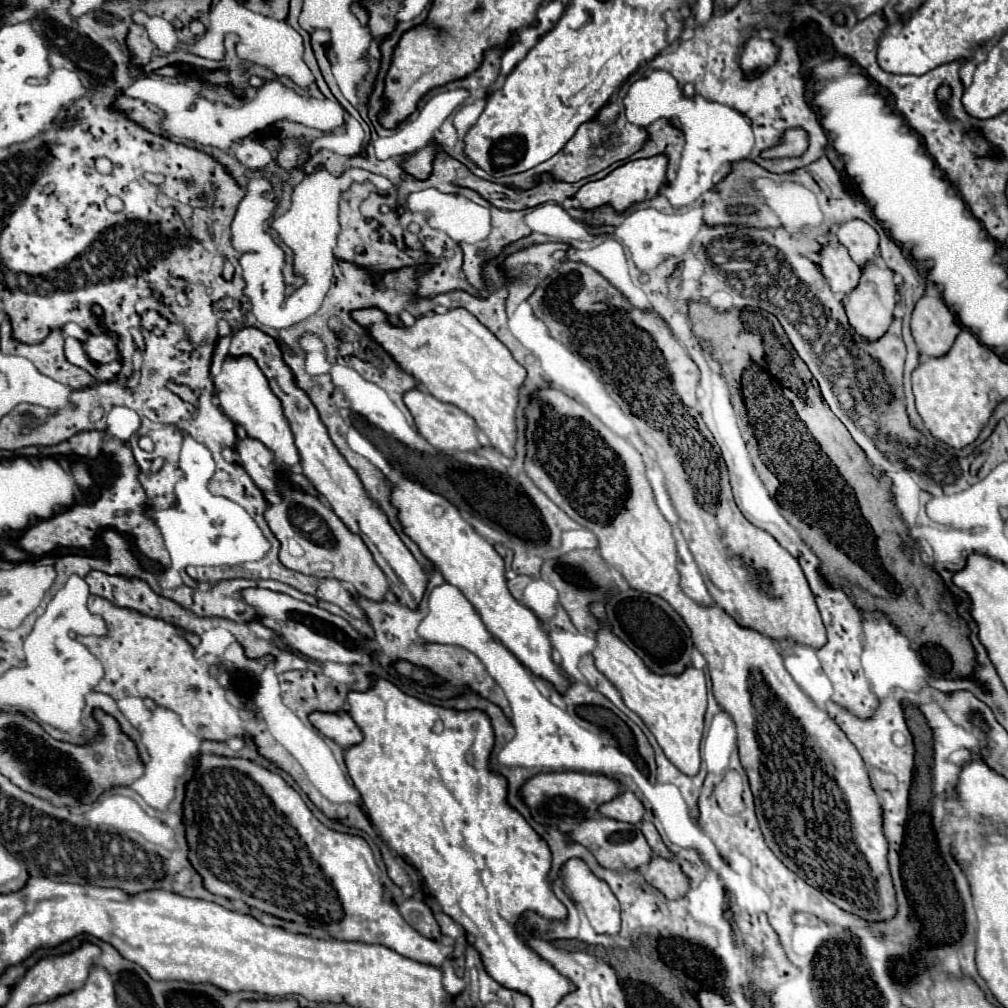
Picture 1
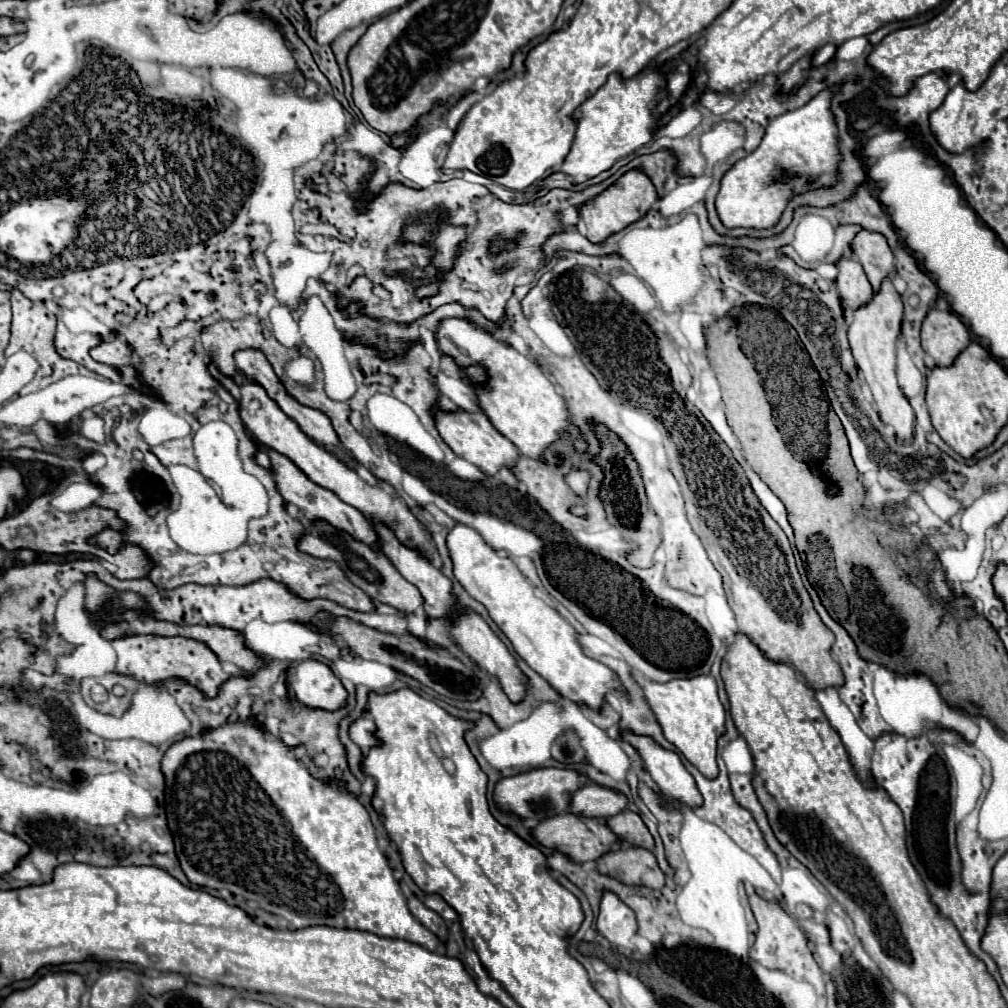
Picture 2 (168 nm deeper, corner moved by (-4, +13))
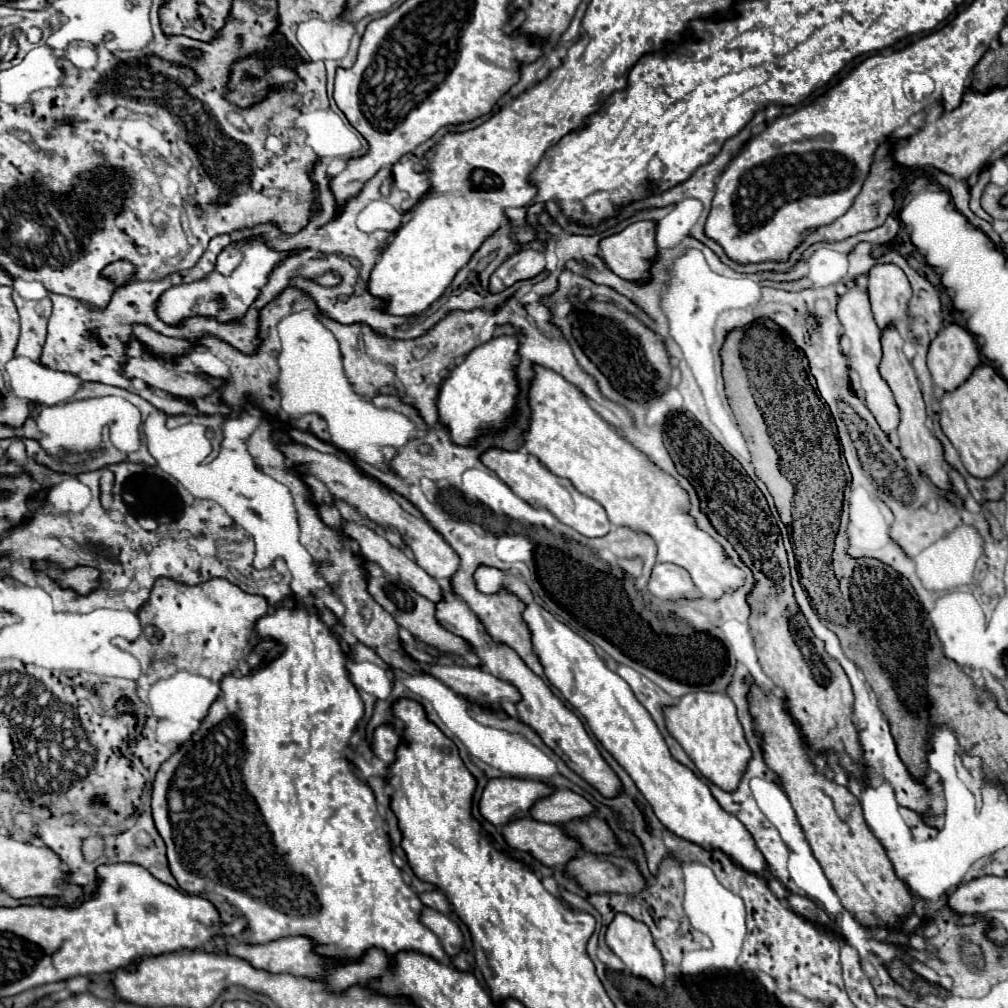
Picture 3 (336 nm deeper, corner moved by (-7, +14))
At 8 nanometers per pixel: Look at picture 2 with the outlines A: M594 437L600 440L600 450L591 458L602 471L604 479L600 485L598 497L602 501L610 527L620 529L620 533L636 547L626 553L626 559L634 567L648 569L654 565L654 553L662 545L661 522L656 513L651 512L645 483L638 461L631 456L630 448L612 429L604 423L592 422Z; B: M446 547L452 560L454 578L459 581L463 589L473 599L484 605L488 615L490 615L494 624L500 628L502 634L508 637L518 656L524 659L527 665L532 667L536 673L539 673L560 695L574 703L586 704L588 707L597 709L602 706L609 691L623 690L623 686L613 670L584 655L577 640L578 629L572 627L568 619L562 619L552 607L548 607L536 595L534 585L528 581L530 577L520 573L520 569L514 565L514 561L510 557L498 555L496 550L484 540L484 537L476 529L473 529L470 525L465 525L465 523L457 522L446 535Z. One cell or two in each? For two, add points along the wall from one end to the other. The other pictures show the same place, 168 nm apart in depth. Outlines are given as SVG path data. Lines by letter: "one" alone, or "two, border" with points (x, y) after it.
A: one
B: one

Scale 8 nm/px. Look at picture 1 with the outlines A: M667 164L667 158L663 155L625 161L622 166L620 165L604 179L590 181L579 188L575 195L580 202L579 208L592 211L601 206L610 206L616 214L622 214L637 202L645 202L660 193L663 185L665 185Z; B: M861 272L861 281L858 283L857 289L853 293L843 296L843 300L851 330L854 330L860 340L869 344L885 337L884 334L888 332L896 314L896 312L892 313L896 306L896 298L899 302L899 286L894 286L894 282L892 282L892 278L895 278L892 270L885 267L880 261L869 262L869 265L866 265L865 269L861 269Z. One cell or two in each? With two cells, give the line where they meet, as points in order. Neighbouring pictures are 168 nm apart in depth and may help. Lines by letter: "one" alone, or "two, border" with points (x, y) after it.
A: one
B: one

